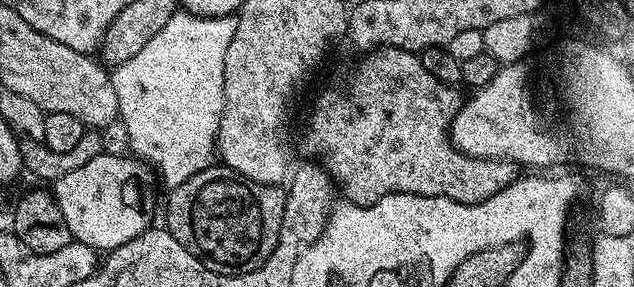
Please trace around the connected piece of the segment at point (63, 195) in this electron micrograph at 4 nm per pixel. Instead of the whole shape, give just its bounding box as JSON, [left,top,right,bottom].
[54,154,149,250]

